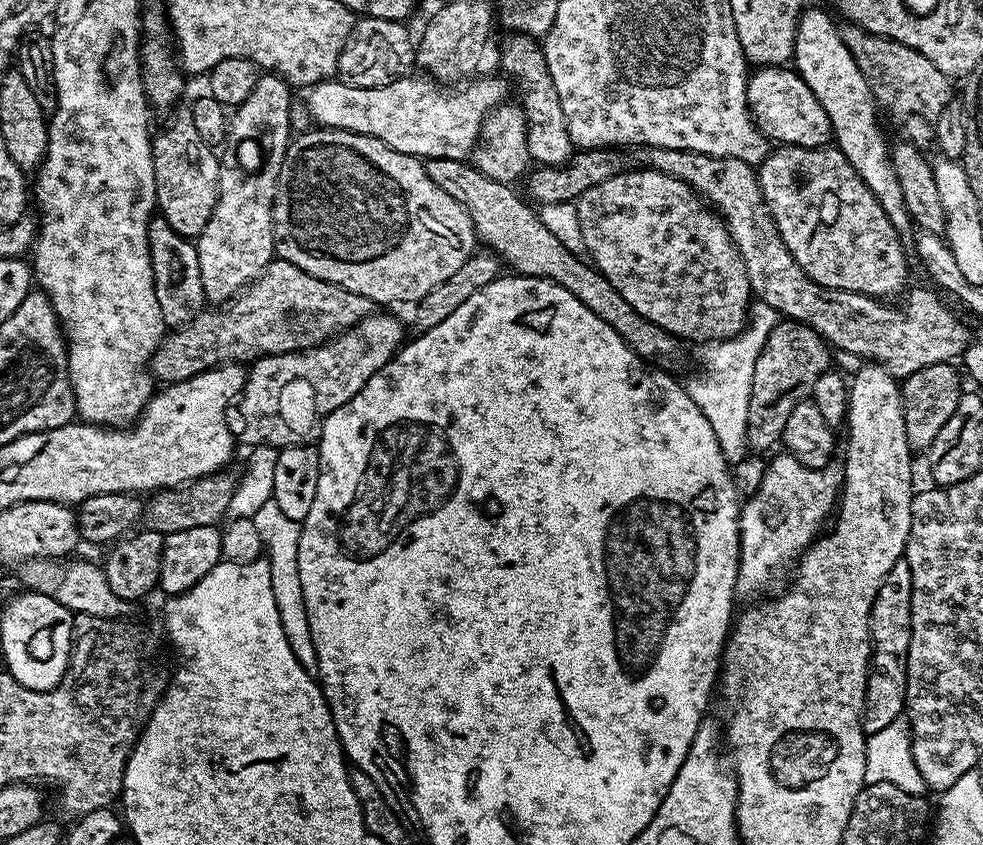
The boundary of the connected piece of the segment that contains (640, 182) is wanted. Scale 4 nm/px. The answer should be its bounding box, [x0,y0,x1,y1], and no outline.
[575,170,753,342]

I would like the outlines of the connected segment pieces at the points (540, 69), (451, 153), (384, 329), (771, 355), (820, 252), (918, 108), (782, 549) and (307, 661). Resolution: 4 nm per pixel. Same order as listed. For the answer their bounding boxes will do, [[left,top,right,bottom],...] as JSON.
[[499,34,574,168],[307,74,510,160],[239,314,405,448],[746,320,830,454],[758,146,908,298],[841,22,954,148],[736,454,838,598],[252,499,316,672]]

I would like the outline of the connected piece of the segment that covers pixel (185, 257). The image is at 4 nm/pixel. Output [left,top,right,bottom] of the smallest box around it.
[147,216,206,328]

